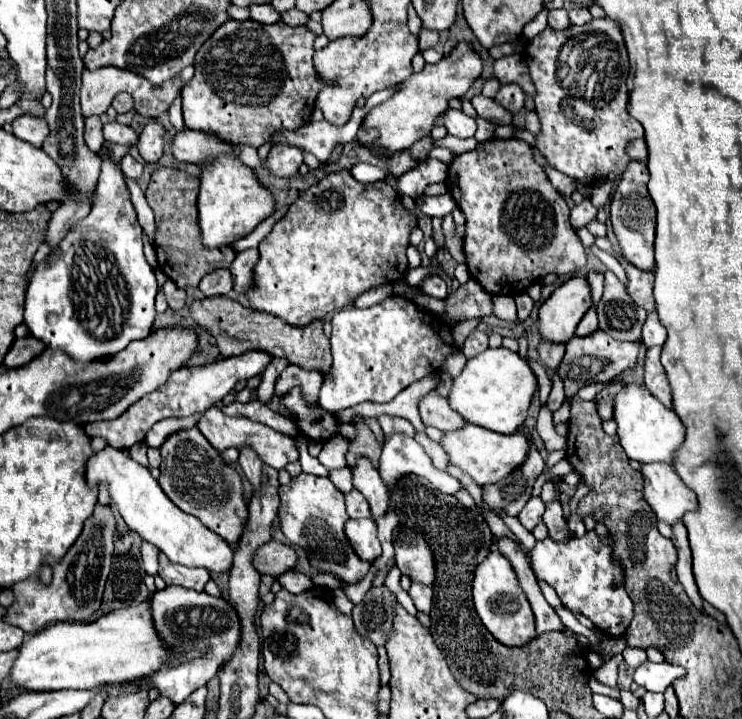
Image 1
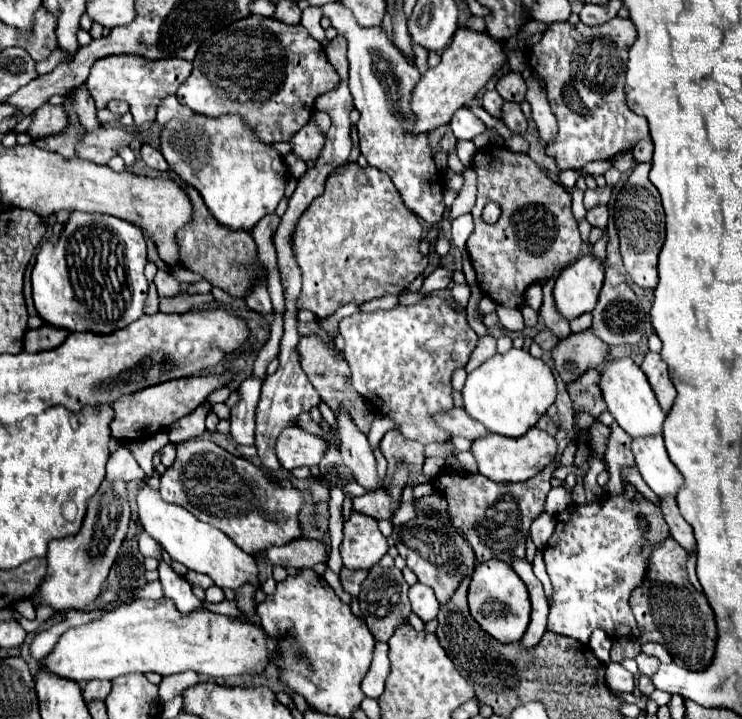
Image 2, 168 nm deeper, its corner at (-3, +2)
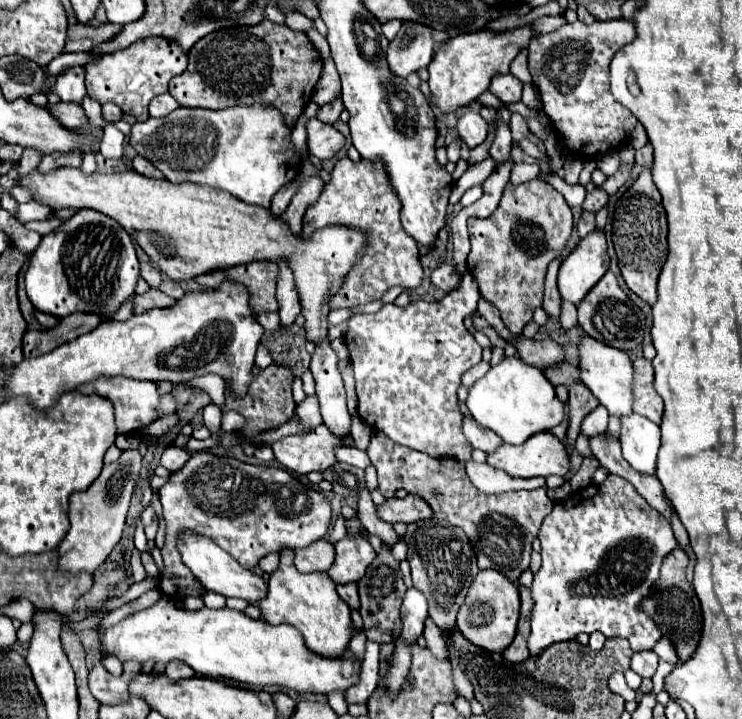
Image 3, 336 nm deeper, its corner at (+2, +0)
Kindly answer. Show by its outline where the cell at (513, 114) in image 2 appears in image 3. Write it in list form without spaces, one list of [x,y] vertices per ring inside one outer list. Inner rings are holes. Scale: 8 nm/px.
[[[512,114],[512,116],[510,116],[510,130],[512,130],[512,138],[514,138],[514,142],[524,140],[526,134],[528,134],[526,120],[524,120],[520,114]]]

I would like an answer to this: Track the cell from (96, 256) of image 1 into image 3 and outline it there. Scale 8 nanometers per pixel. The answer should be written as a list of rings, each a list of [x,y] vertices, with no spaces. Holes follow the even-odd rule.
[[[78,210],[70,220],[62,222],[54,232],[42,236],[42,242],[34,250],[26,270],[26,294],[34,308],[44,314],[66,318],[74,312],[90,312],[114,320],[118,308],[134,296],[136,282],[140,278],[140,262],[128,232],[112,218],[96,210]]]

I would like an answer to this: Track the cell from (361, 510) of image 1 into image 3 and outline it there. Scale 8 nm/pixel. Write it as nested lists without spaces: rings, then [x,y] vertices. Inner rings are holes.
[[[408,494],[406,498],[388,498],[376,506],[378,516],[384,522],[418,522],[432,518],[432,508],[424,502],[424,498],[416,494]]]

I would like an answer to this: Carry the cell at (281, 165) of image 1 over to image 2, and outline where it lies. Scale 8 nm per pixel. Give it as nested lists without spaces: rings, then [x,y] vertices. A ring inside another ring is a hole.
[[[311,118],[293,138],[293,152],[299,154],[305,162],[307,160],[317,160],[321,156],[323,144],[325,144],[325,134],[319,130],[315,124],[315,118]]]

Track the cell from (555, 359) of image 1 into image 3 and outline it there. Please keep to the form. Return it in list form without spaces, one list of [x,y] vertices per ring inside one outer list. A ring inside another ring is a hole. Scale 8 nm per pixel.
[[[564,254],[562,258],[556,258],[554,262],[550,262],[548,266],[548,274],[546,274],[546,282],[544,282],[544,302],[542,302],[542,308],[548,312],[550,318],[558,318],[560,316],[560,294],[558,294],[558,286],[556,286],[556,274],[558,274],[558,268],[564,260]]]

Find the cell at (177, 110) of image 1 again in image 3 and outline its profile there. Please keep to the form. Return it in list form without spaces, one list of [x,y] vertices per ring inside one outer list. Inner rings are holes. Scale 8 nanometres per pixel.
[[[160,94],[150,102],[150,116],[154,118],[164,118],[168,116],[172,110],[178,108],[178,102],[170,96],[170,94]]]

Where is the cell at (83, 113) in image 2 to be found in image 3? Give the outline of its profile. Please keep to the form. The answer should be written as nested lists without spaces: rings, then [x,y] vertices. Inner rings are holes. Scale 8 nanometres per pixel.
[[[82,66],[70,68],[66,74],[62,74],[62,78],[58,78],[56,88],[54,88],[52,92],[56,92],[62,102],[82,104],[82,100],[84,100],[84,96],[86,96],[84,68],[82,68]]]

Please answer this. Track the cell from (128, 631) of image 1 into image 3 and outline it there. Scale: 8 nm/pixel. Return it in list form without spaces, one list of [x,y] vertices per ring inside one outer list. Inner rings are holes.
[[[162,596],[154,606],[138,610],[116,626],[104,630],[100,646],[102,656],[114,654],[120,662],[136,660],[144,664],[148,660],[154,660],[168,664],[172,660],[180,660],[200,676],[220,676],[254,686],[278,684],[296,692],[312,694],[346,690],[358,682],[360,674],[360,662],[350,650],[346,650],[338,662],[330,658],[318,658],[318,654],[306,650],[302,636],[290,624],[270,626],[230,608],[184,610],[176,608],[166,596]]]

